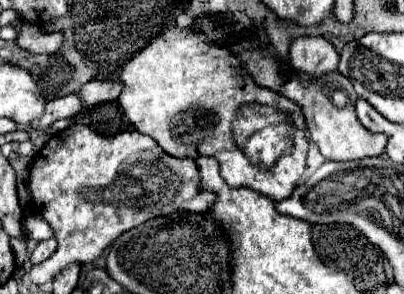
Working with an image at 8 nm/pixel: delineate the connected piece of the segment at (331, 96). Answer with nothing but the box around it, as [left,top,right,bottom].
[280,59,386,161]

